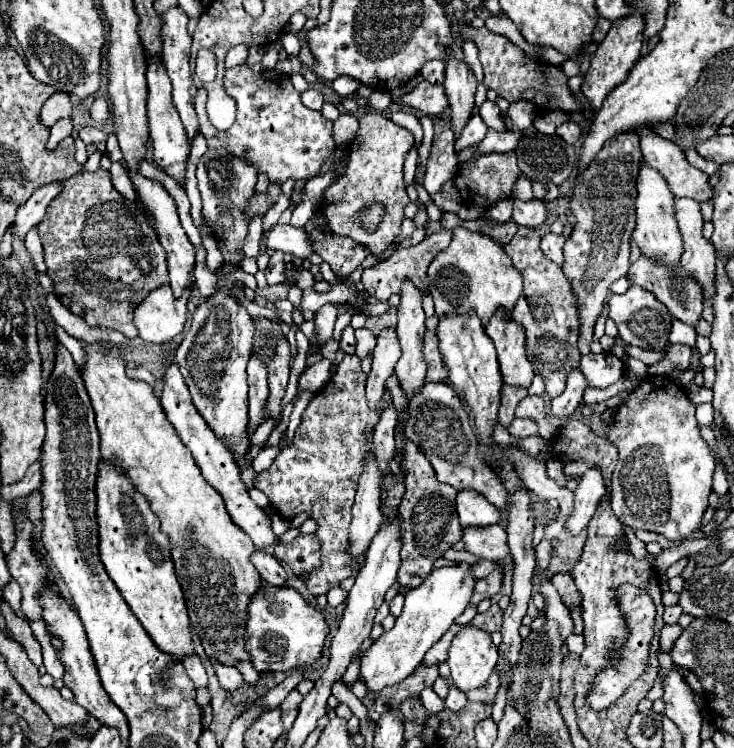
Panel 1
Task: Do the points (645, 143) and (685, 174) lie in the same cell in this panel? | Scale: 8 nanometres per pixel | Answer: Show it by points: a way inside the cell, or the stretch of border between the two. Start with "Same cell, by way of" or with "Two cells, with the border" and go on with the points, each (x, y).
Same cell, by way of (665, 160)

